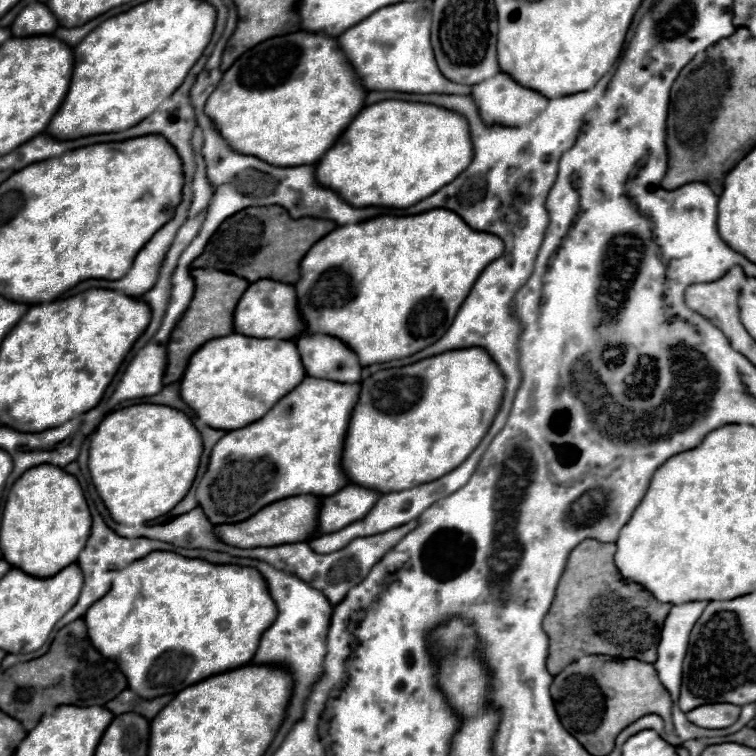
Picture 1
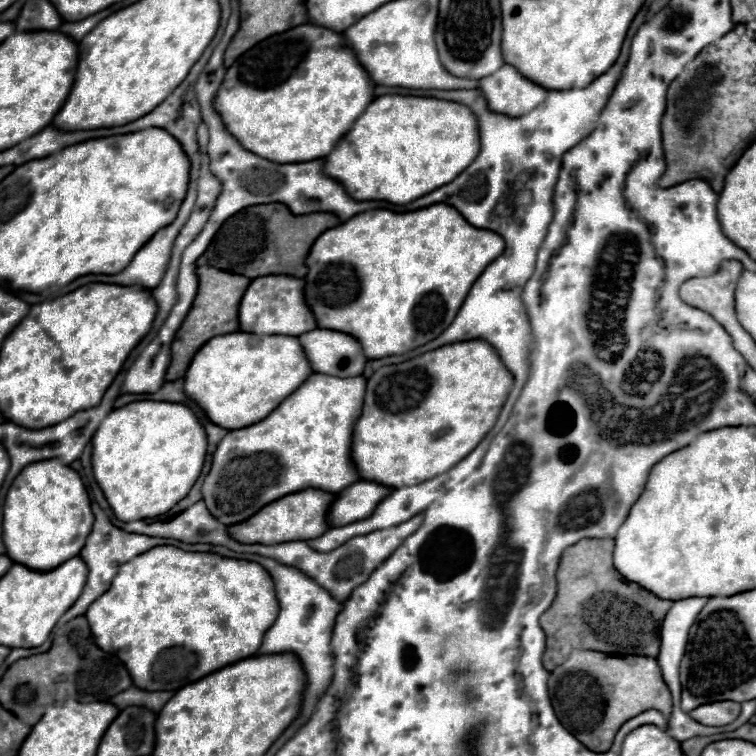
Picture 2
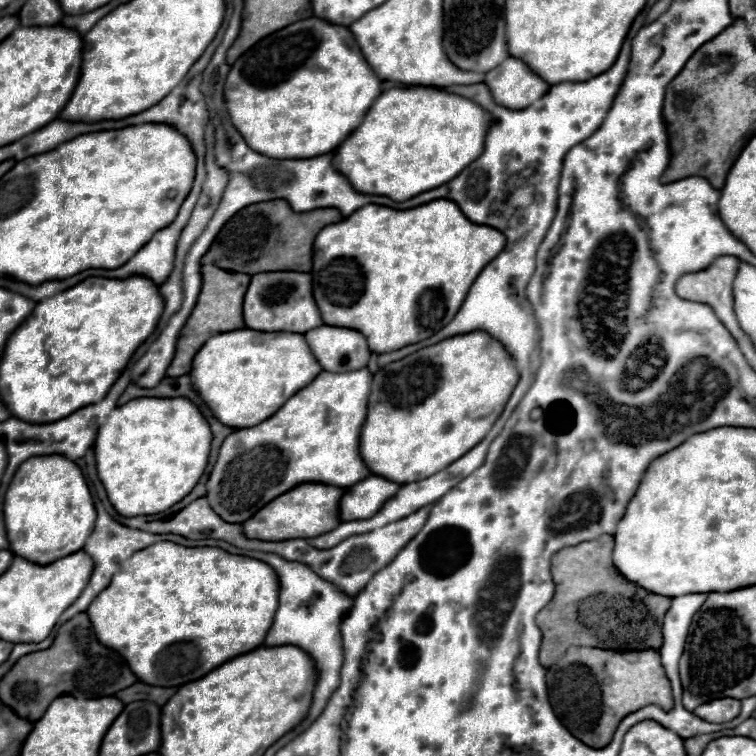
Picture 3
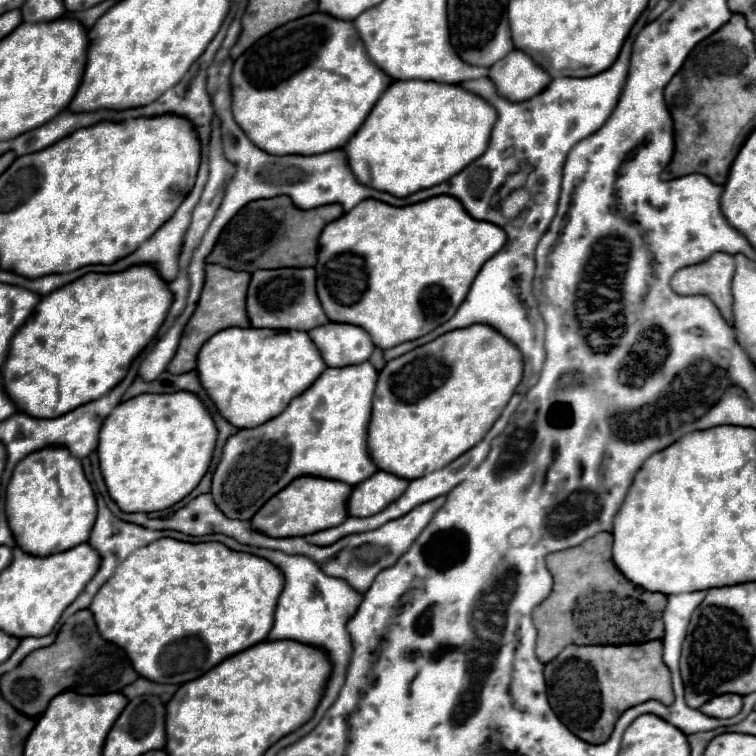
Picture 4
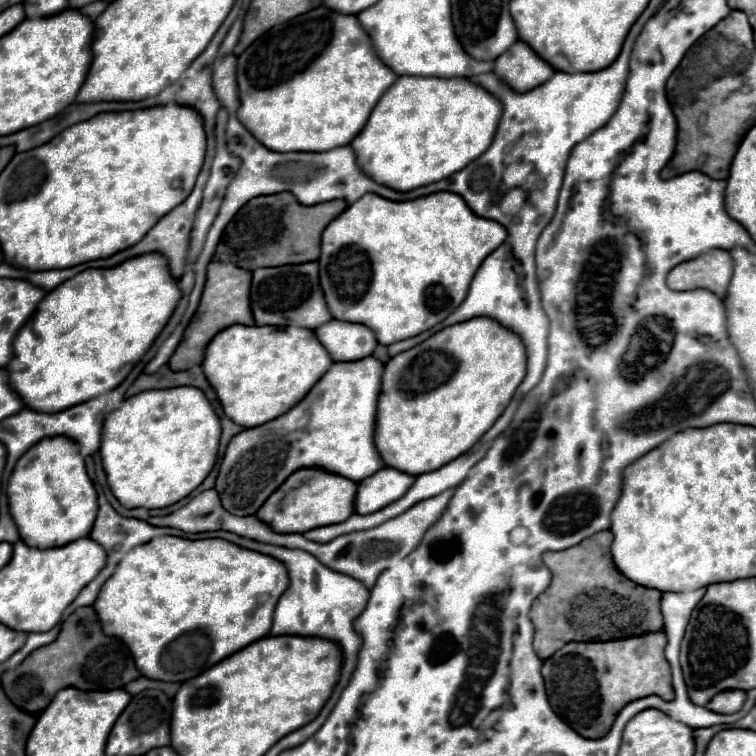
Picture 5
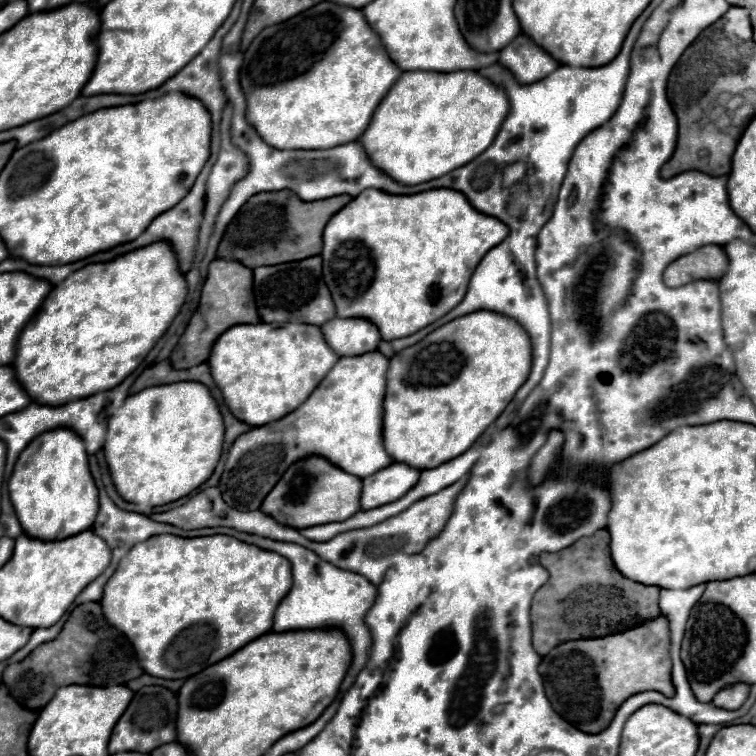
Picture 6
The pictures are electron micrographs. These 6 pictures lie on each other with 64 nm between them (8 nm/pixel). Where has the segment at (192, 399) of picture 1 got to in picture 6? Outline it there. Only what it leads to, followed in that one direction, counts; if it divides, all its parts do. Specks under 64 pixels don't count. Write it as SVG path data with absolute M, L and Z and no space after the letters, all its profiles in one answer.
M260 322L260 324L232 326L220 334L208 358L210 374L214 378L214 384L222 392L224 404L240 422L246 422L250 426L268 424L270 420L278 420L280 416L286 416L288 412L296 410L300 404L308 400L312 390L322 382L322 378L330 372L330 368L336 362L338 362L338 356L324 342L320 326L292 324L292 322L286 322L286 324Z

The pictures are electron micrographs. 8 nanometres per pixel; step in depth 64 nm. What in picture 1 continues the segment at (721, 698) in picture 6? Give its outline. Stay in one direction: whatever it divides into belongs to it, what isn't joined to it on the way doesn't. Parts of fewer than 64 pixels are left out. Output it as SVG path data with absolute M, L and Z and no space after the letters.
M706 704L702 708L694 708L686 712L688 720L698 724L700 728L728 728L740 716L740 706L734 704Z

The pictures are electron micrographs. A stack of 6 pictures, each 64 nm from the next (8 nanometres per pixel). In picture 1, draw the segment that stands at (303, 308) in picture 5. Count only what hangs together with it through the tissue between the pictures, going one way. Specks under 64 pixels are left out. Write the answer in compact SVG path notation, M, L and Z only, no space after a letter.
M258 280L248 286L234 310L234 334L246 334L254 338L288 340L302 330L302 320L296 310L296 292L292 284L274 280Z

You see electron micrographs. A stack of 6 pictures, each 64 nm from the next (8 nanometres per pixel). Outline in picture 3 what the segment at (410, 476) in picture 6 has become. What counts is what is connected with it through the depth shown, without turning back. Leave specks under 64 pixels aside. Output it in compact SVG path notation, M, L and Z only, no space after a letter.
M368 476L366 480L346 488L340 502L340 520L366 520L382 508L382 504L400 490L400 484L380 476Z

